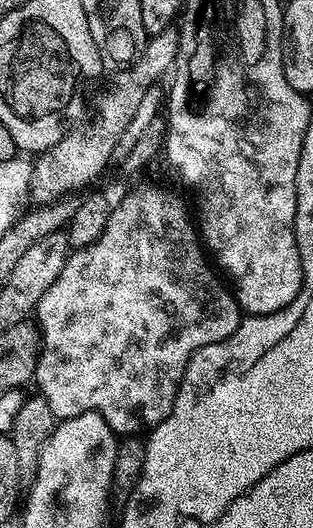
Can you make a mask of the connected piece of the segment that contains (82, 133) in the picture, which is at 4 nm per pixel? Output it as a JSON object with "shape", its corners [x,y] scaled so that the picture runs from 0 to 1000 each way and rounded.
{"shape":[[[540,55],[530,59],[521,59],[518,63],[505,63],[502,66],[482,68],[476,72],[473,80],[463,81],[460,91],[454,93],[454,100],[444,104],[441,110],[425,119],[409,121],[406,127],[374,133],[367,136],[371,142],[361,146],[358,152],[348,153],[345,159],[335,161],[332,165],[332,174],[323,176],[319,182],[310,184],[307,188],[307,197],[297,199],[291,197],[288,208],[233,239],[227,248],[217,248],[204,258],[198,259],[198,267],[185,267],[185,275],[173,275],[160,284],[137,288],[125,295],[128,301],[118,305],[118,309],[109,309],[109,314],[102,316],[102,343],[96,348],[96,369],[118,379],[112,383],[118,386],[137,386],[137,384],[176,384],[208,373],[227,371],[233,366],[227,362],[256,362],[265,364],[272,358],[265,354],[281,354],[291,350],[294,345],[304,343],[307,337],[316,335],[319,330],[329,328],[332,322],[342,320],[342,316],[351,316],[351,311],[358,309],[358,292],[364,290],[364,275],[377,275],[377,259],[390,259],[390,250],[399,248],[403,237],[415,237],[415,229],[422,223],[428,223],[428,212],[438,210],[441,199],[447,193],[454,193],[454,184],[466,184],[466,176],[482,169],[482,165],[502,163],[514,153],[508,152],[511,148],[534,144],[540,136],[553,133],[559,116],[562,116],[562,102],[569,100],[569,93],[575,91],[575,68],[565,64],[559,57]]]}

